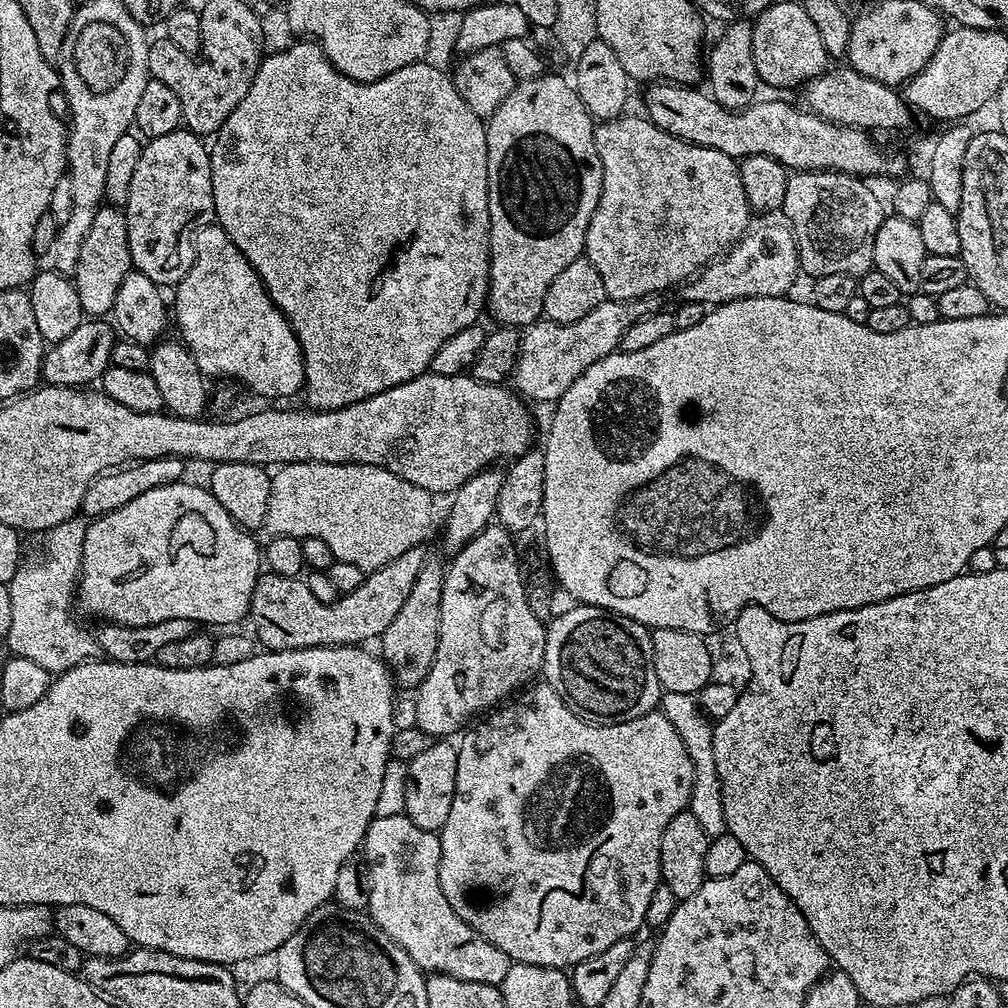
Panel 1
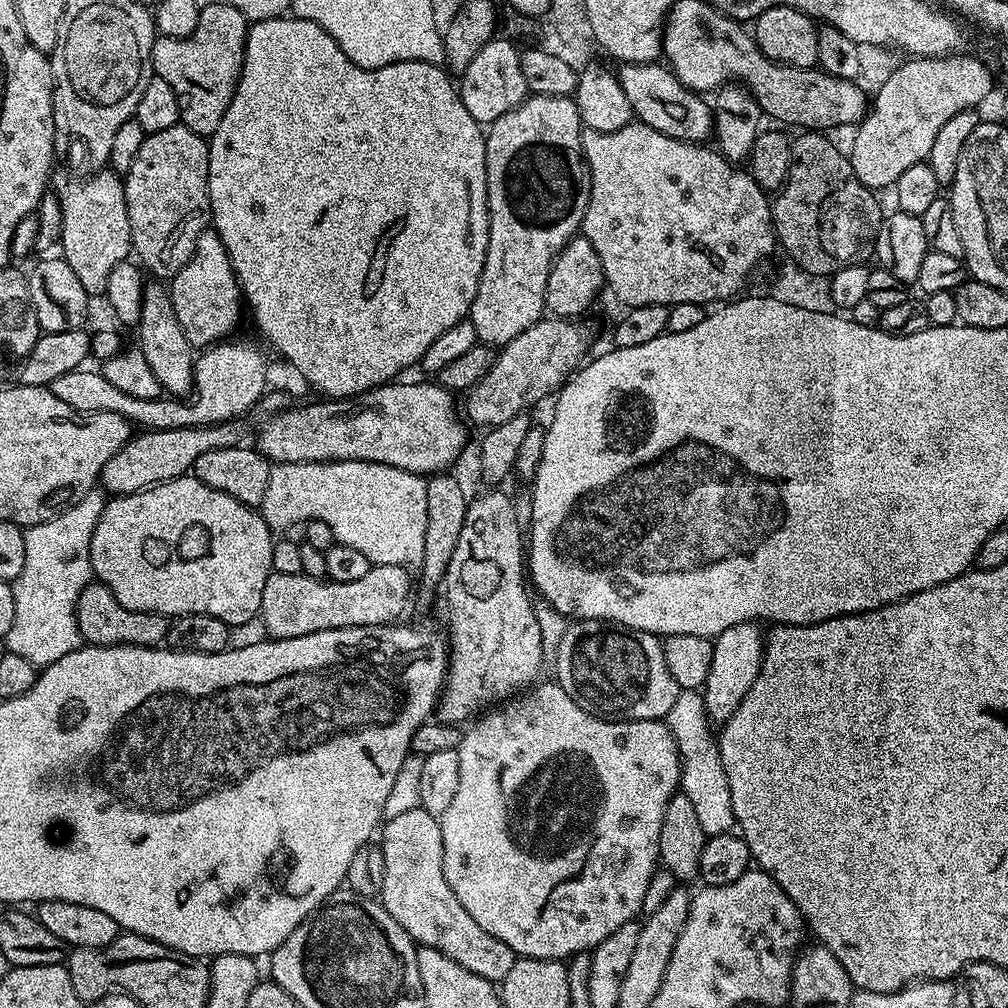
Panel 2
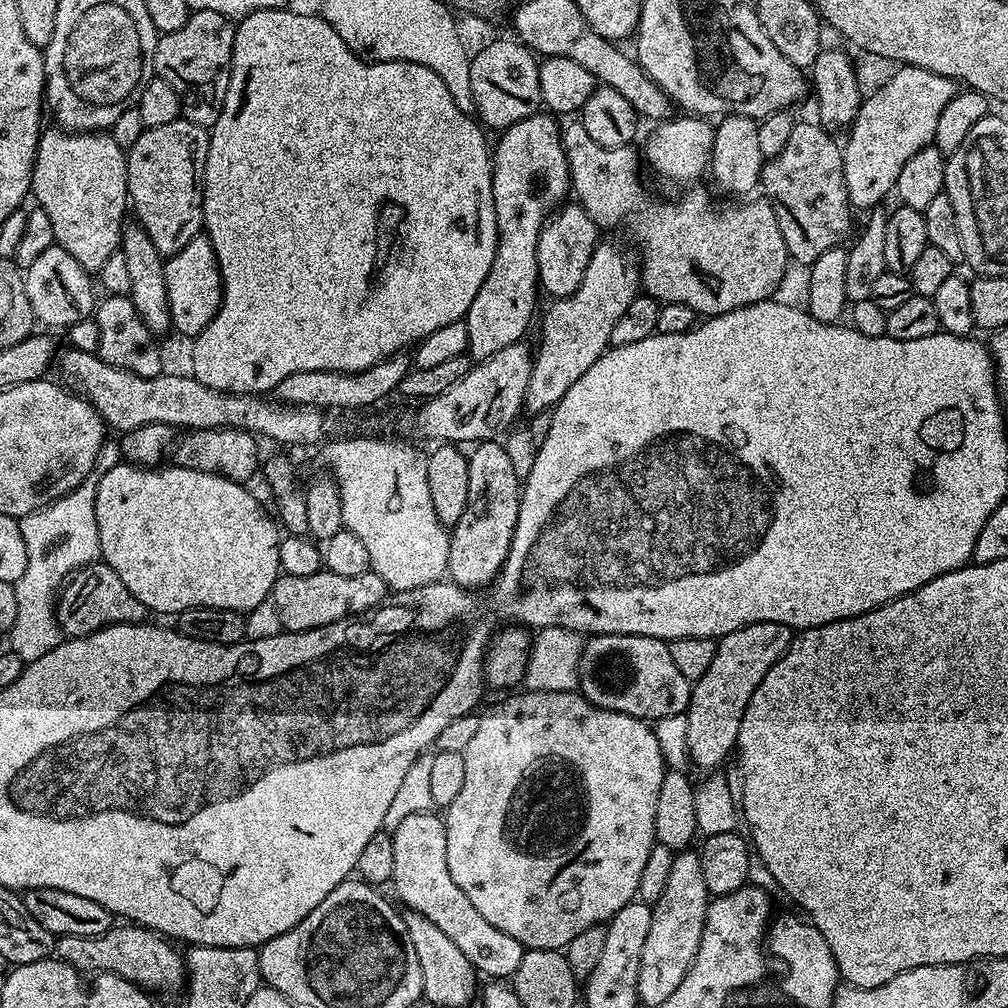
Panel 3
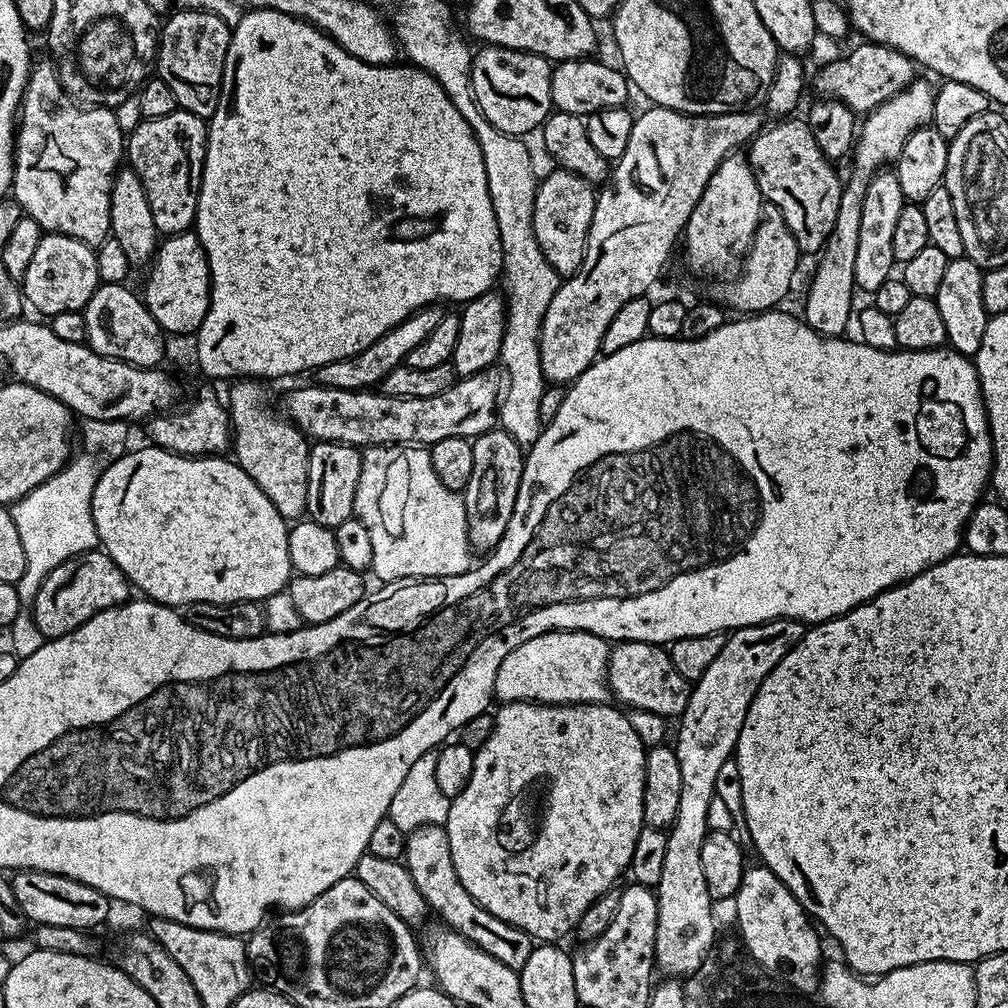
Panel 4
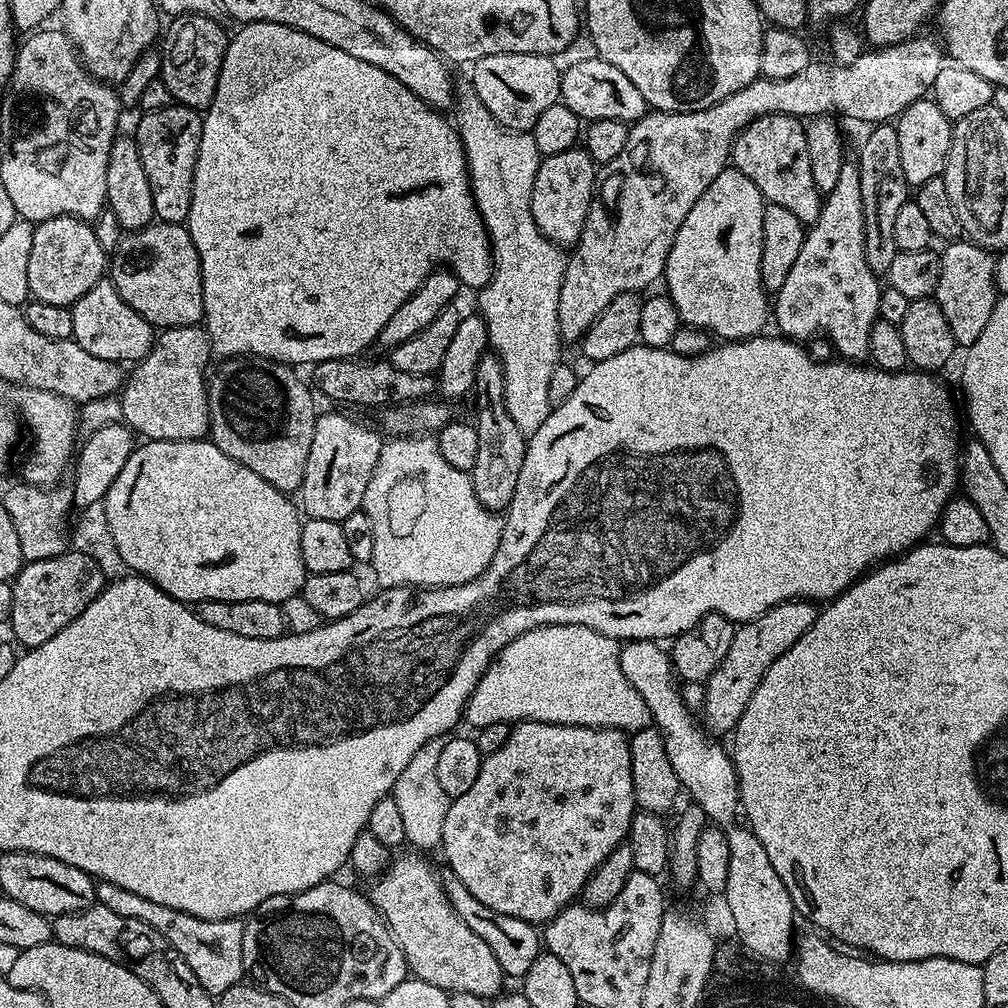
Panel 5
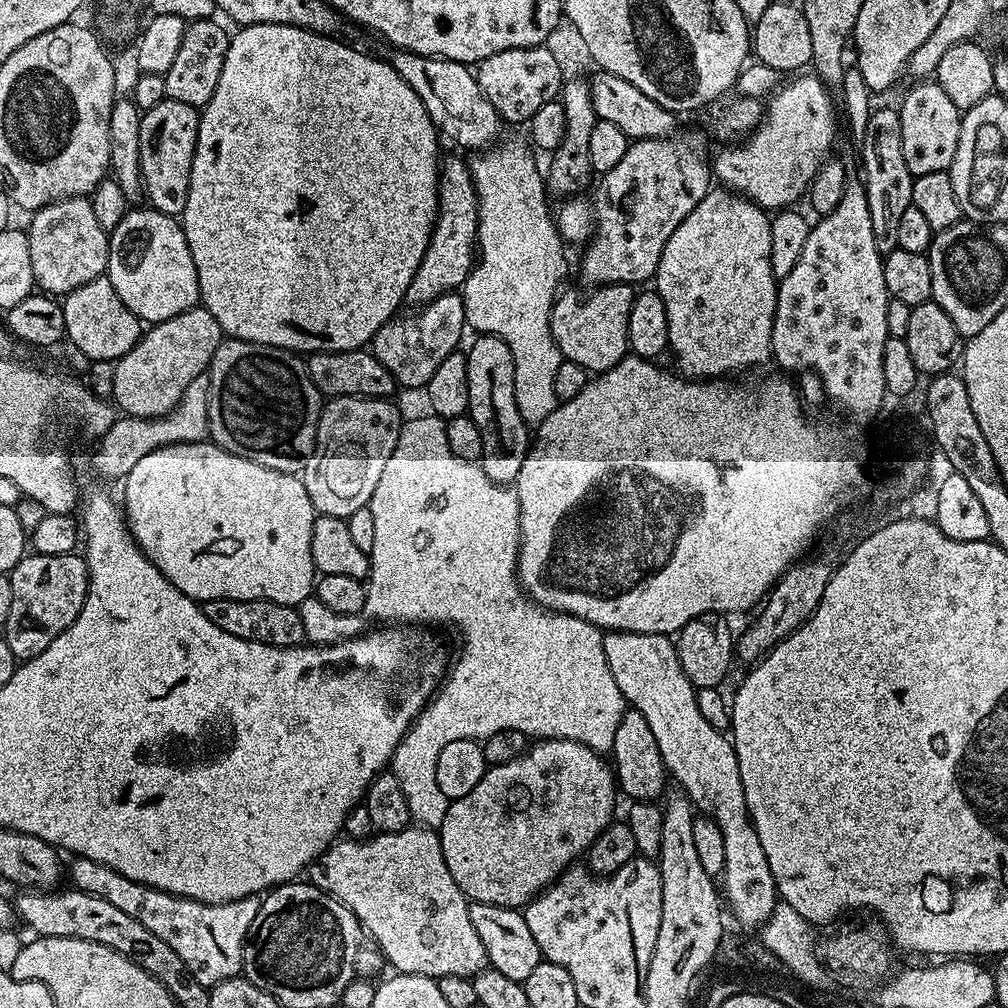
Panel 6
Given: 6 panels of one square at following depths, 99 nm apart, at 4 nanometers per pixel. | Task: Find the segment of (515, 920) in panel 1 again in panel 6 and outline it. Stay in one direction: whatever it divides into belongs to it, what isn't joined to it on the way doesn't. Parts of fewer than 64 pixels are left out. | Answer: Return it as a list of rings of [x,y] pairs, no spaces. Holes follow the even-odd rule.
[[[537,739],[531,746],[525,748],[524,753],[518,758],[514,758],[505,764],[491,765],[485,772],[482,782],[478,782],[478,786],[474,786],[474,790],[470,790],[470,794],[449,803],[446,818],[442,818],[438,829],[442,854],[446,858],[446,866],[450,866],[450,874],[454,878],[454,882],[458,882],[458,886],[464,891],[469,901],[478,904],[493,904],[503,908],[523,909],[524,905],[529,904],[538,893],[554,883],[565,868],[575,865],[579,861],[576,859],[579,856],[581,859],[587,853],[588,848],[594,842],[594,838],[598,838],[598,834],[602,834],[602,830],[606,830],[606,826],[613,823],[612,811],[616,808],[616,796],[618,797],[618,785],[613,769],[601,753],[582,742],[574,742],[573,740]]]

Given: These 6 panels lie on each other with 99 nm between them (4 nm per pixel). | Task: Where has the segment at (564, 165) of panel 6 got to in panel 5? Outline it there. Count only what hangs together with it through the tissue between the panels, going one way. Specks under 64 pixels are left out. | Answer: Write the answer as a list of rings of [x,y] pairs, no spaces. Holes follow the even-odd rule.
[[[583,146],[541,159],[538,174],[534,174],[534,194],[530,198],[530,210],[534,214],[534,222],[538,222],[538,230],[542,230],[542,234],[552,244],[575,246],[580,240],[597,179],[598,165]]]

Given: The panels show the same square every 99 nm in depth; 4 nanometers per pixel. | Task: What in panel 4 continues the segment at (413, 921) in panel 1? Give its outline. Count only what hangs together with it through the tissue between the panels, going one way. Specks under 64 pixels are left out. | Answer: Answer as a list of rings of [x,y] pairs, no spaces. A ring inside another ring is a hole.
[[[441,825],[422,826],[418,830],[407,833],[402,863],[408,869],[410,878],[414,878],[414,886],[418,886],[422,898],[426,898],[429,909],[433,913],[436,911],[448,923],[445,925],[451,931],[462,934],[462,938],[466,938],[471,944],[484,950],[486,954],[498,958],[498,962],[506,962],[506,966],[517,970],[526,966],[526,958],[530,958],[534,947],[532,937],[526,934],[526,930],[518,930],[518,926],[510,926],[510,922],[502,922],[502,918],[494,918],[494,914],[490,914],[490,910],[478,906],[478,902],[474,902],[474,898],[470,898],[470,894],[466,894],[466,886],[462,886],[462,882],[458,882],[458,870],[454,870],[454,858],[450,858],[447,831]]]

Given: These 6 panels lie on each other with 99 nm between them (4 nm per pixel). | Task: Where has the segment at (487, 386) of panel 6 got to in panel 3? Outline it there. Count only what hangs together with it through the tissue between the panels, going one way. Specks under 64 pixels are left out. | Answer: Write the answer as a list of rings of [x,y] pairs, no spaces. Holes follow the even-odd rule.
[[[481,441],[469,453],[468,502],[462,517],[451,525],[448,537],[448,570],[451,583],[465,590],[483,590],[495,580],[498,573],[504,570],[504,563],[514,538],[514,530],[518,526],[518,510],[520,509],[520,493],[522,486],[514,474],[510,456],[499,441]]]

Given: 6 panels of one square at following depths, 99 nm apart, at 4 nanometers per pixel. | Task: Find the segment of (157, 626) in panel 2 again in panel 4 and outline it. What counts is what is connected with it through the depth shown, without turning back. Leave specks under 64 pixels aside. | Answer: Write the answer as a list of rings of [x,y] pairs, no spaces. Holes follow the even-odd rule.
[[[103,550],[83,552],[81,556],[62,562],[42,582],[30,605],[32,621],[46,638],[70,634],[82,622],[94,618],[102,610],[117,608],[130,598],[130,585],[118,566]]]

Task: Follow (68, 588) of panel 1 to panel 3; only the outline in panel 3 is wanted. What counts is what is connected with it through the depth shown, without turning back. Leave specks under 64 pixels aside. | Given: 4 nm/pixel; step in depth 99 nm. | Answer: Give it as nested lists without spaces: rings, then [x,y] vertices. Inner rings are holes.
[[[106,440],[99,451],[96,465],[90,475],[74,489],[54,503],[40,508],[29,515],[19,517],[20,529],[22,530],[22,542],[26,542],[26,571],[22,578],[15,582],[18,594],[18,614],[14,617],[14,626],[10,633],[10,650],[18,654],[25,662],[42,658],[42,654],[50,654],[62,642],[60,624],[56,621],[56,602],[58,593],[64,587],[72,573],[88,564],[95,564],[101,559],[100,543],[98,542],[98,518],[96,510],[97,488],[101,478],[121,463],[120,445],[117,441]]]

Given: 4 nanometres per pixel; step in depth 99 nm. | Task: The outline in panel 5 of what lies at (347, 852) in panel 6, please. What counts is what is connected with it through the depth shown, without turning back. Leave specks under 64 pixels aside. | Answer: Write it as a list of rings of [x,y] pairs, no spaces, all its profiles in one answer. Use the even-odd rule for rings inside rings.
[[[423,855],[400,856],[380,873],[370,891],[374,907],[388,923],[415,979],[430,982],[446,993],[465,992],[495,998],[505,991],[506,977],[498,958],[454,910],[444,893],[441,877],[423,860]]]

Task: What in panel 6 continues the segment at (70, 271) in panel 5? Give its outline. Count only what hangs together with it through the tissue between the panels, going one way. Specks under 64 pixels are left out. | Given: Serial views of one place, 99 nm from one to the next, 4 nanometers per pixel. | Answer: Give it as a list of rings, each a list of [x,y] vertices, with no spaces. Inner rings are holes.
[[[71,196],[55,200],[31,213],[29,220],[32,221],[26,224],[26,231],[30,242],[30,266],[34,269],[36,288],[41,293],[63,298],[78,290],[78,286],[86,286],[86,282],[105,275],[109,233],[98,226],[91,199]]]

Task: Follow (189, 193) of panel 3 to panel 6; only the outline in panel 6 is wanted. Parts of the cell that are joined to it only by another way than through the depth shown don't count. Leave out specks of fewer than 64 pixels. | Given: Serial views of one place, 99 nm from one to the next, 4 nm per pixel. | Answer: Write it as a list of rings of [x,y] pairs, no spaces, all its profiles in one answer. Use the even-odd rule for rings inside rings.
[[[167,98],[140,117],[140,173],[144,179],[144,196],[151,207],[167,216],[180,218],[186,210],[199,125],[197,109]]]

